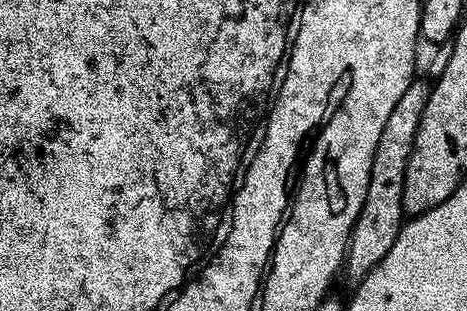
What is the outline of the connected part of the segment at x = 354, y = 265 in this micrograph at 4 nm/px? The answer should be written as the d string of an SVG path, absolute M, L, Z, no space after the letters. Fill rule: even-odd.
M412 82L406 93L402 93L402 97L394 104L394 110L390 112L390 117L382 128L382 137L378 137L374 161L370 165L370 181L366 185L366 201L354 221L348 238L348 249L344 252L342 271L343 274L348 274L349 284L355 285L363 281L372 272L374 265L378 265L378 261L382 261L382 257L390 253L390 245L394 245L400 228L406 222L402 205L406 165L410 161L410 153L414 149L416 134L431 92L431 86L427 82Z

